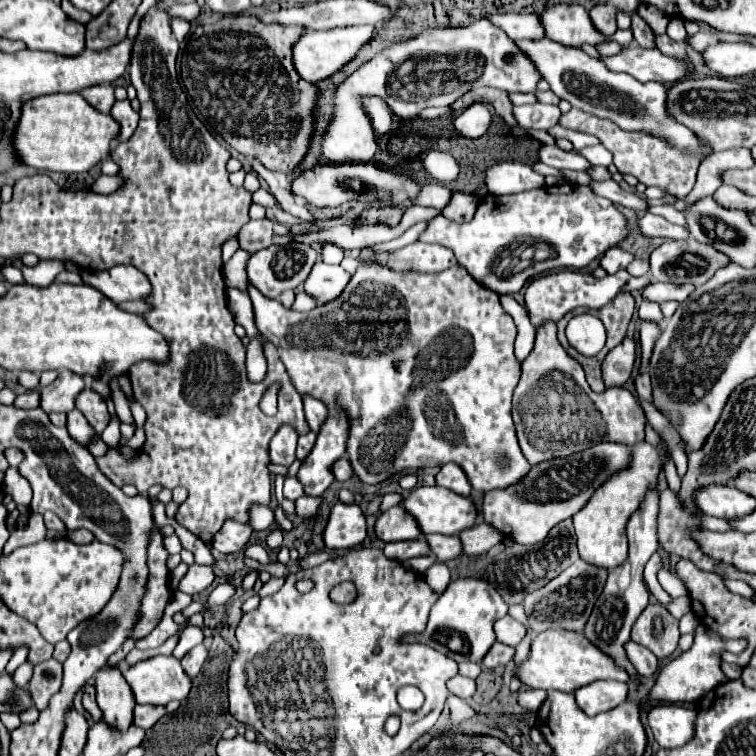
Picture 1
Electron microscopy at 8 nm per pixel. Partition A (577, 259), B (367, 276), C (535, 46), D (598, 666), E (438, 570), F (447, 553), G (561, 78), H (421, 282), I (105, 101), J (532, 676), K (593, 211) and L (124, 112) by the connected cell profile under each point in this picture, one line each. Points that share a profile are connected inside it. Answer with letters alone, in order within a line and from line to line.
A K
B H
C G
D J
E
F
I
L

